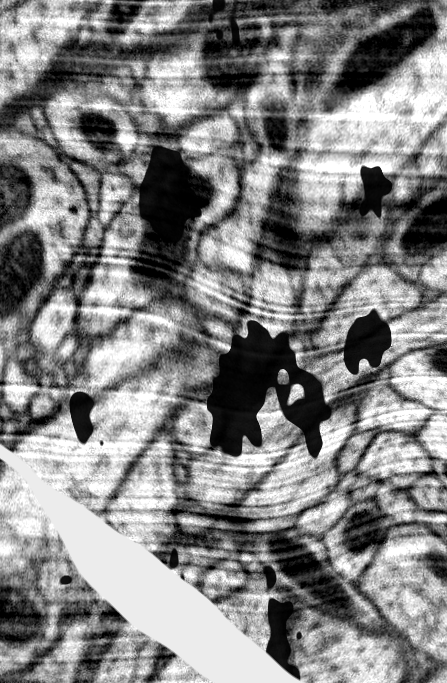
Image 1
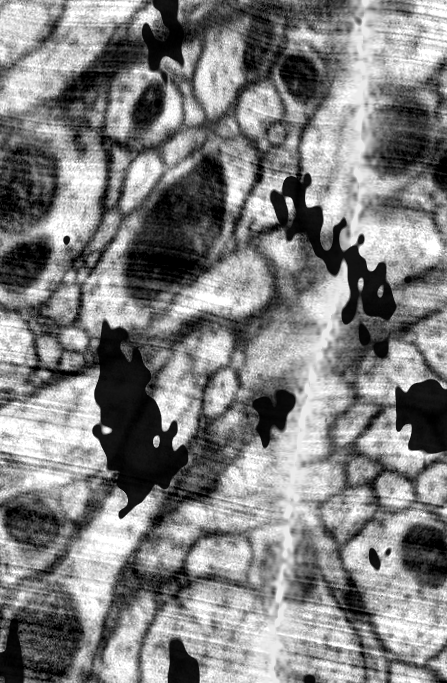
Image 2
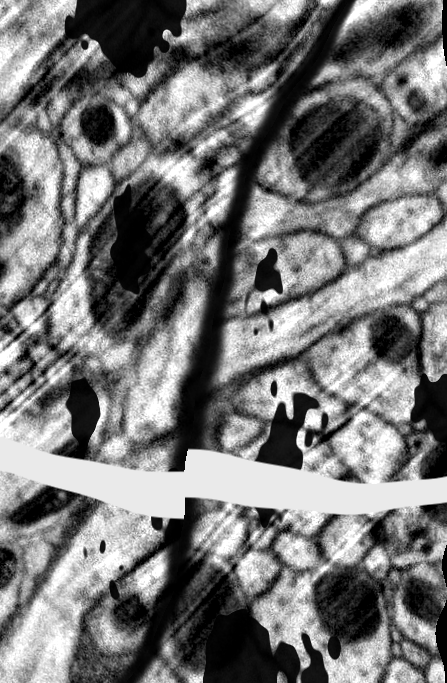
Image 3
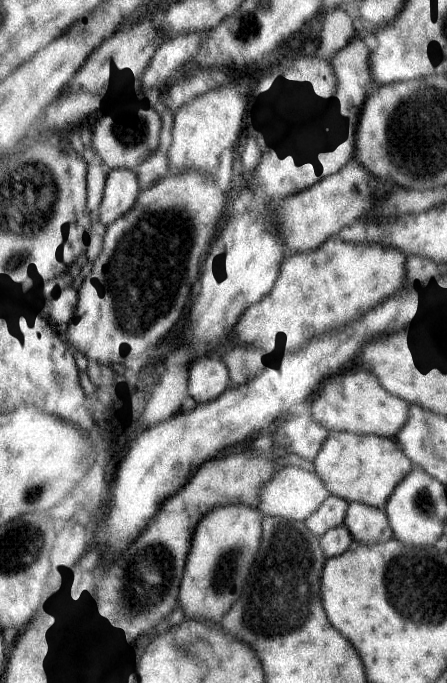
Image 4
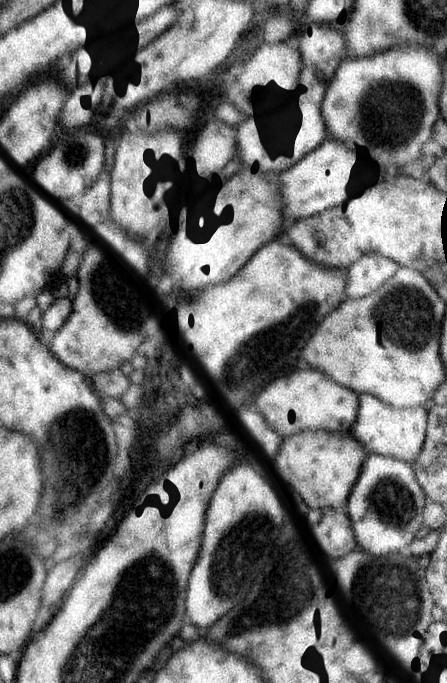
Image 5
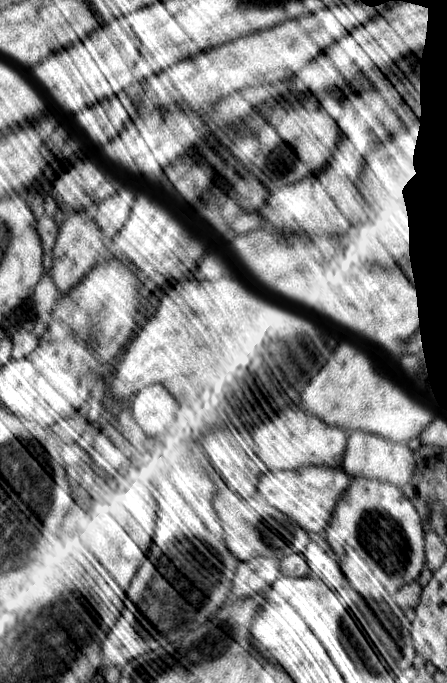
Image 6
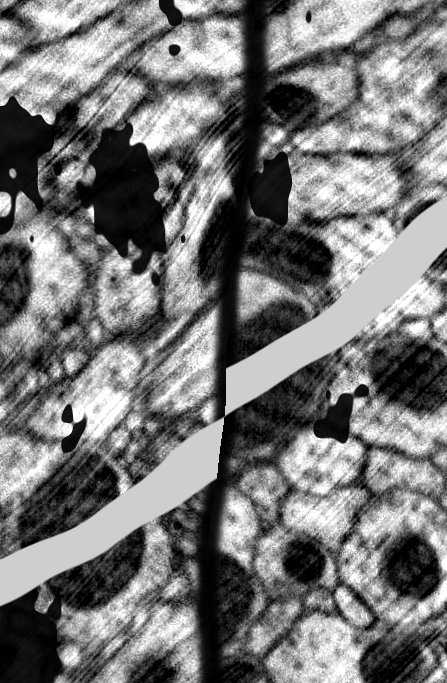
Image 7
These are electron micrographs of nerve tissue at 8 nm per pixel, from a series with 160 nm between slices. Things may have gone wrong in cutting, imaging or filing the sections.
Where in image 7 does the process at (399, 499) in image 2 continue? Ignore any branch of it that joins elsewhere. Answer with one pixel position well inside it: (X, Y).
(359, 615)

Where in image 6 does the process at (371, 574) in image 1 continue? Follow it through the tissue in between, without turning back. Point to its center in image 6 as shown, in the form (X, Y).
(342, 652)

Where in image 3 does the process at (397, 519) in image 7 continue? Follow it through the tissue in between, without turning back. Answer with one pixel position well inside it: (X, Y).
(348, 539)

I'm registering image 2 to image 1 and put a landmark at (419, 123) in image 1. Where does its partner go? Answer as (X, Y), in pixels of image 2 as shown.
(430, 66)

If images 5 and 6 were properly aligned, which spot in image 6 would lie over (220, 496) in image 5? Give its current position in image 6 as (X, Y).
(166, 516)

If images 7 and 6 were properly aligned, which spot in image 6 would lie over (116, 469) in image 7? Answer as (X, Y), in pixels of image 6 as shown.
(59, 476)

